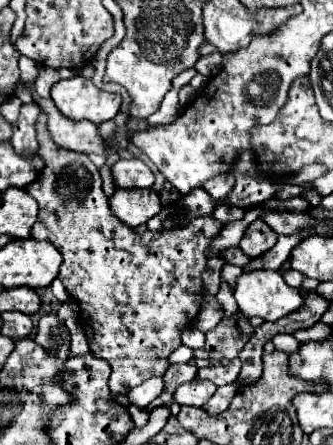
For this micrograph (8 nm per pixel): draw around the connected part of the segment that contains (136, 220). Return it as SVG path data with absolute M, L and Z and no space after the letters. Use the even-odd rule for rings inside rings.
M134 188L134 190L116 190L114 196L110 198L110 210L120 222L134 228L146 224L152 216L156 216L162 210L162 206L154 190Z

